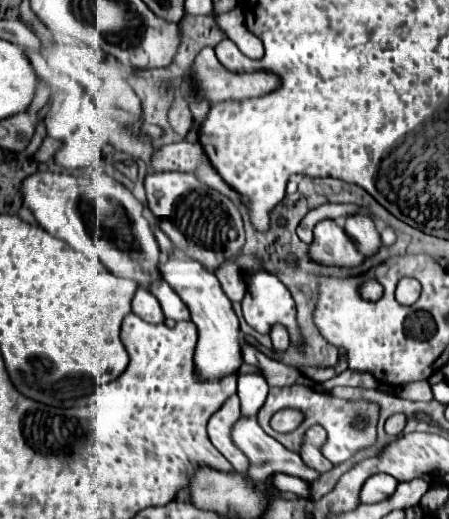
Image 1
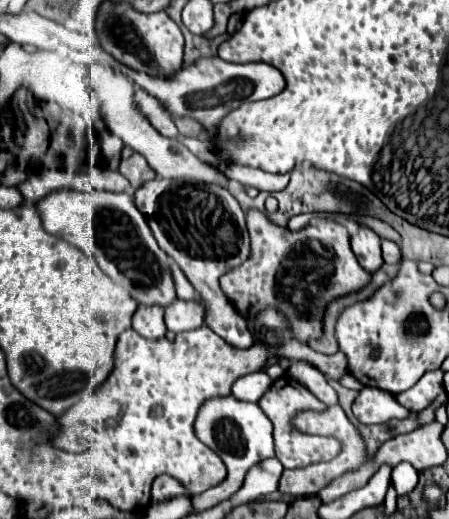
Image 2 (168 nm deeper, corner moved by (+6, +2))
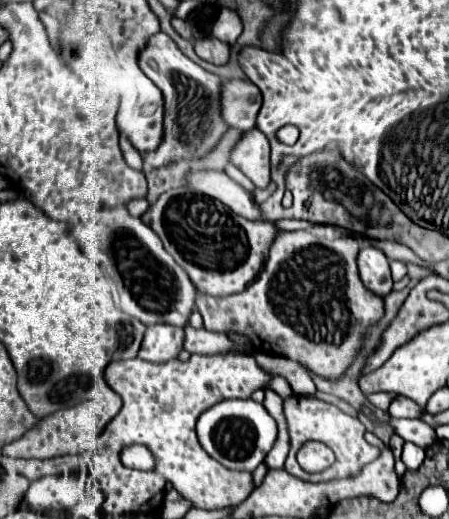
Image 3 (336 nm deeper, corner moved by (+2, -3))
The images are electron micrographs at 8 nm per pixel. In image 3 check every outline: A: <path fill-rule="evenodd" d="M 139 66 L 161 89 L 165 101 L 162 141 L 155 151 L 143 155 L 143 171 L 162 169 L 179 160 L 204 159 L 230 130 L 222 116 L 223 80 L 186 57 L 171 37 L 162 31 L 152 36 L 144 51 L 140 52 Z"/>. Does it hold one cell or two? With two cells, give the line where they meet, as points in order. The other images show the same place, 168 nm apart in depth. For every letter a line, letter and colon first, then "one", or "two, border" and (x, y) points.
A: one

